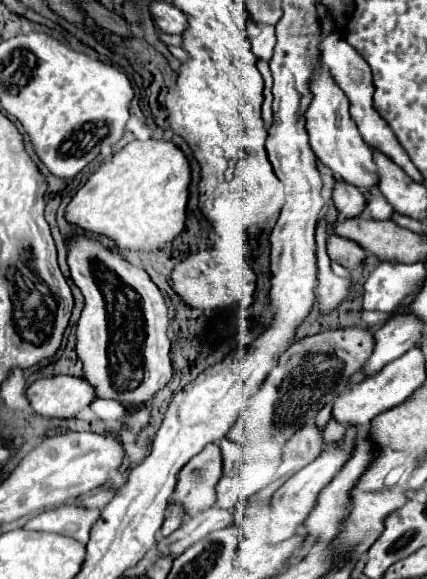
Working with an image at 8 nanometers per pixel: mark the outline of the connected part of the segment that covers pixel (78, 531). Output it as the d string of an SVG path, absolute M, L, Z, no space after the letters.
M61 505L57 509L49 509L35 515L23 525L23 529L69 535L75 541L85 545L89 541L91 525L97 521L97 517L99 517L99 509L81 509L75 505Z

